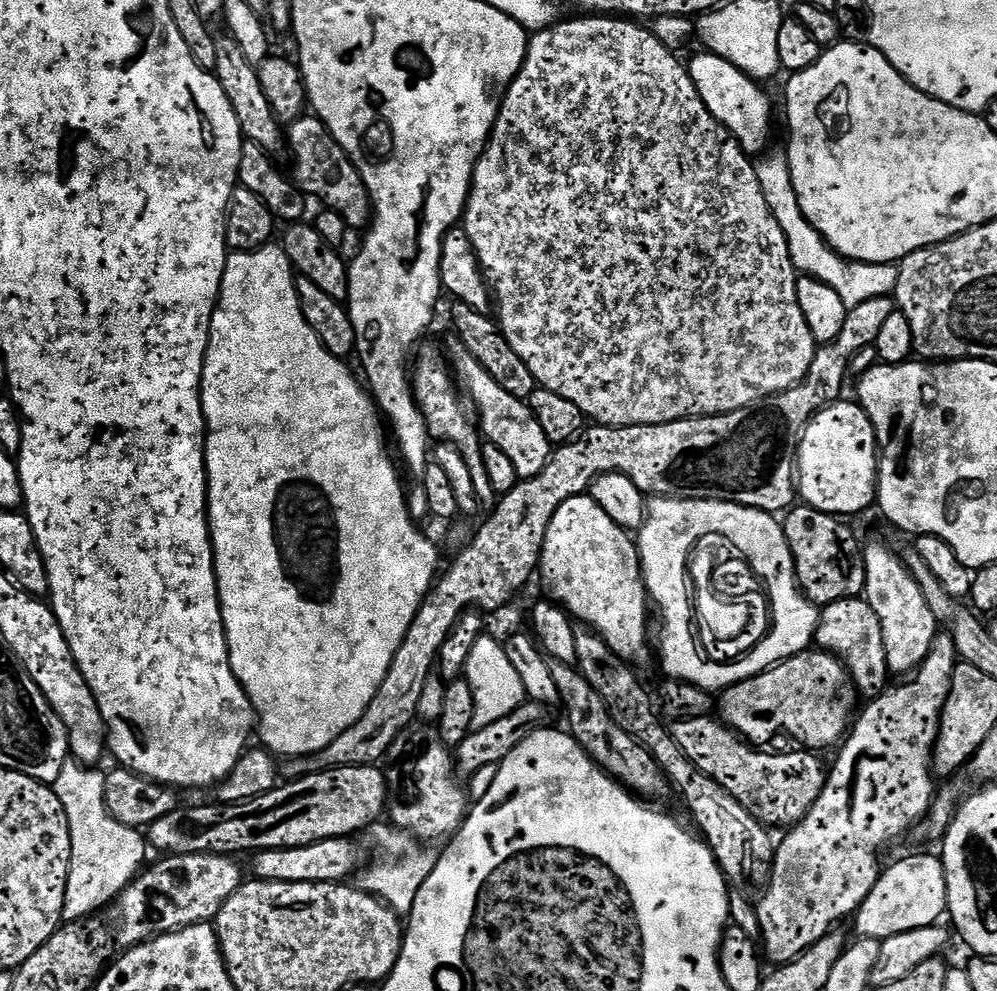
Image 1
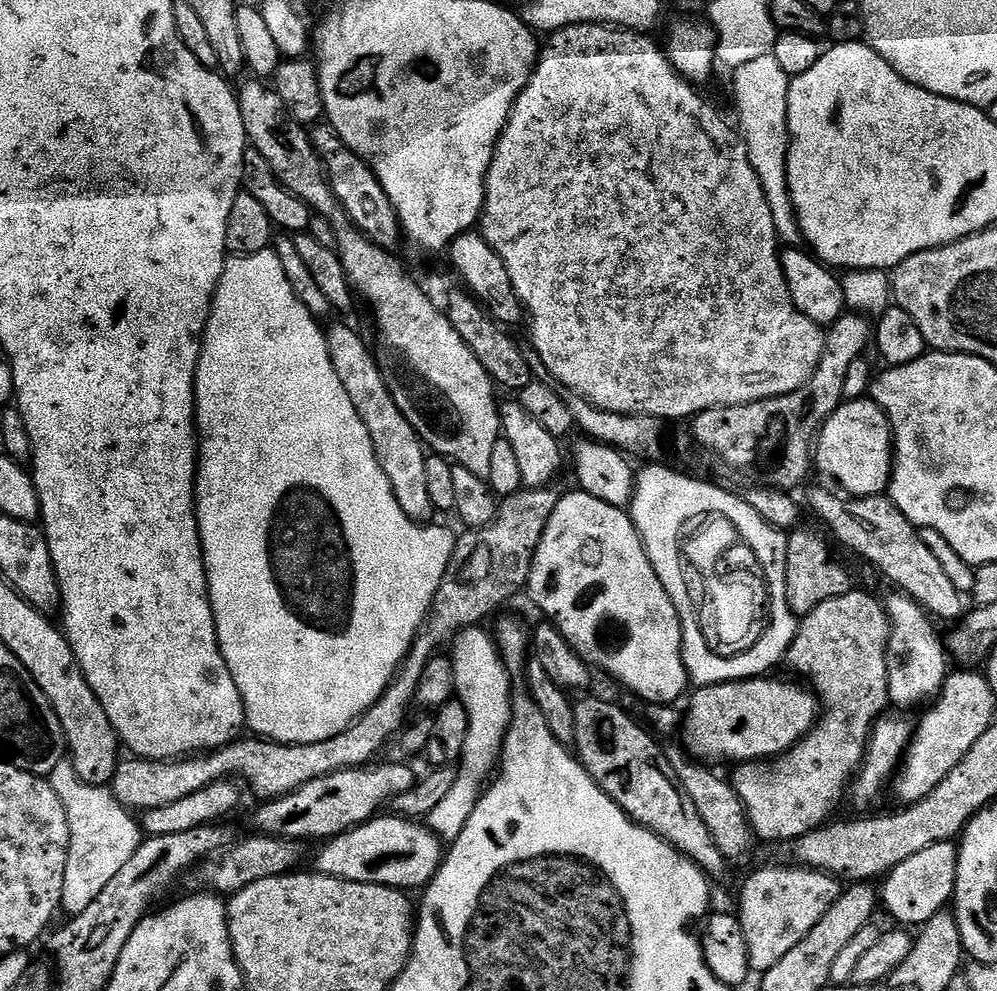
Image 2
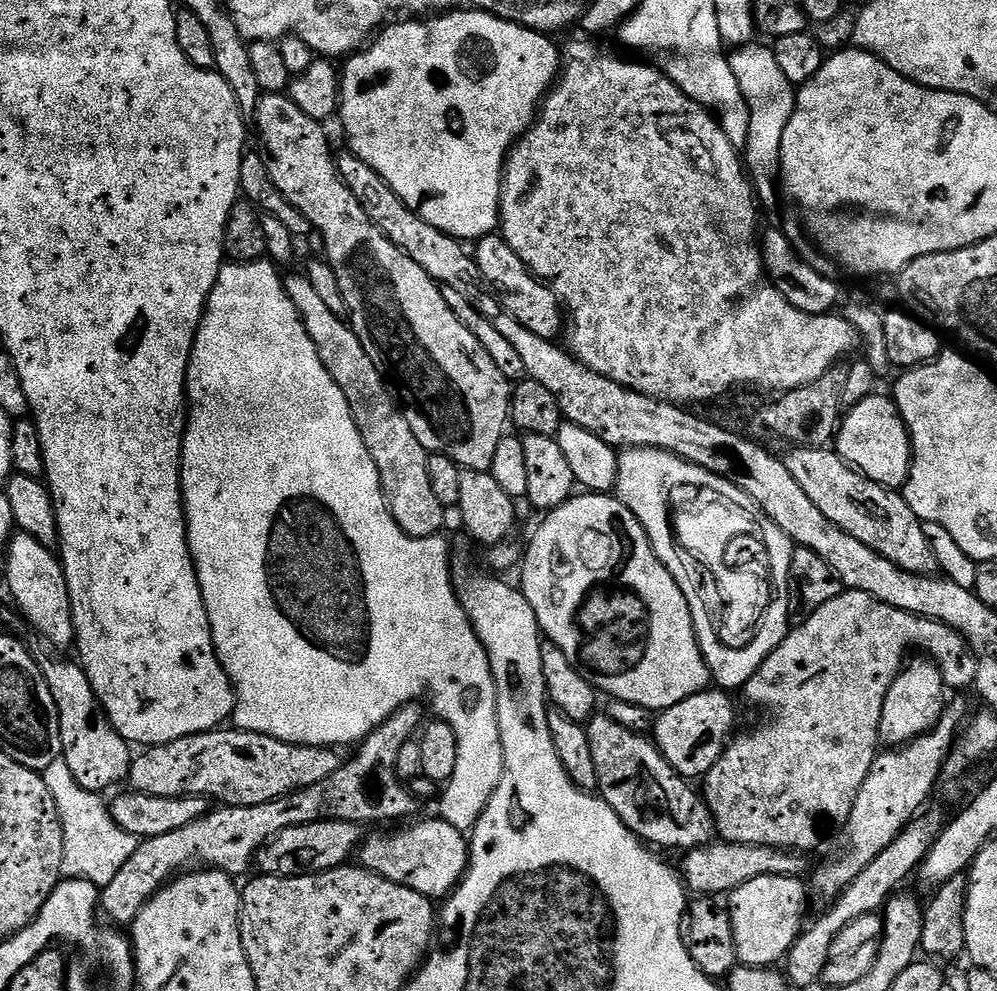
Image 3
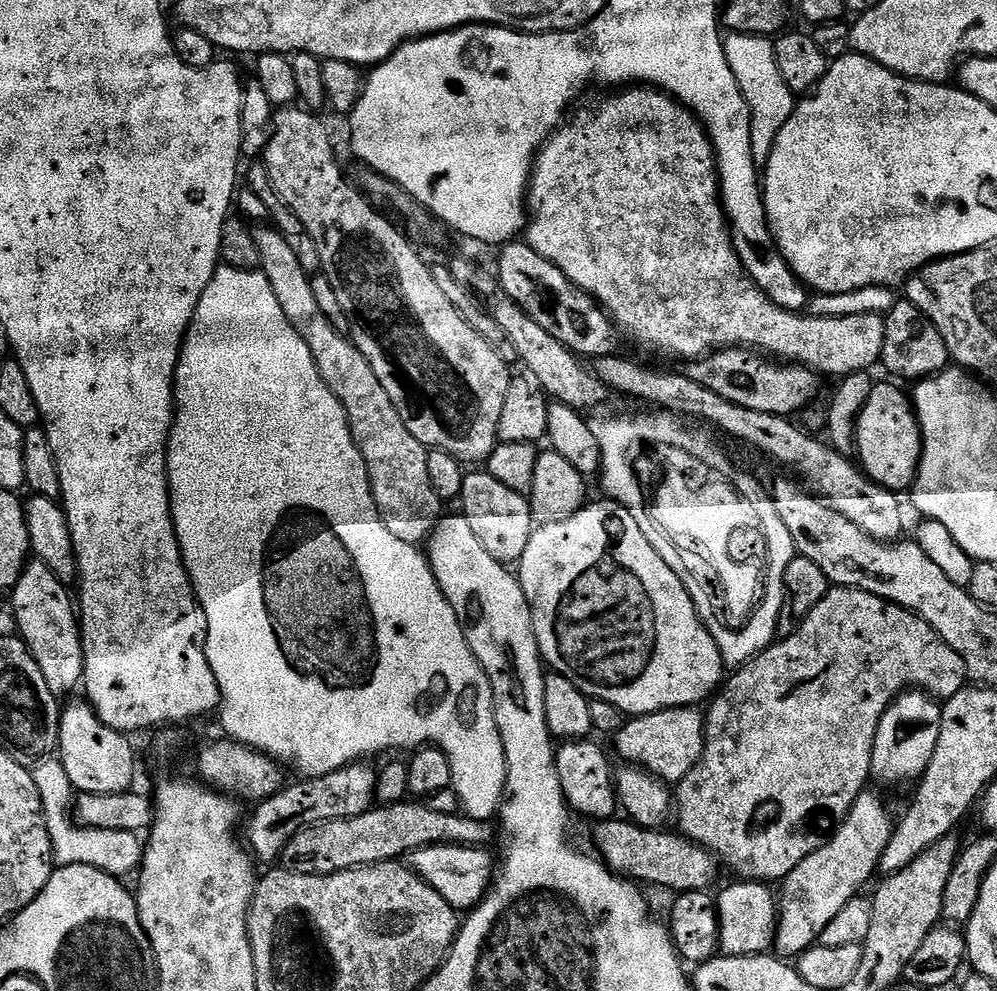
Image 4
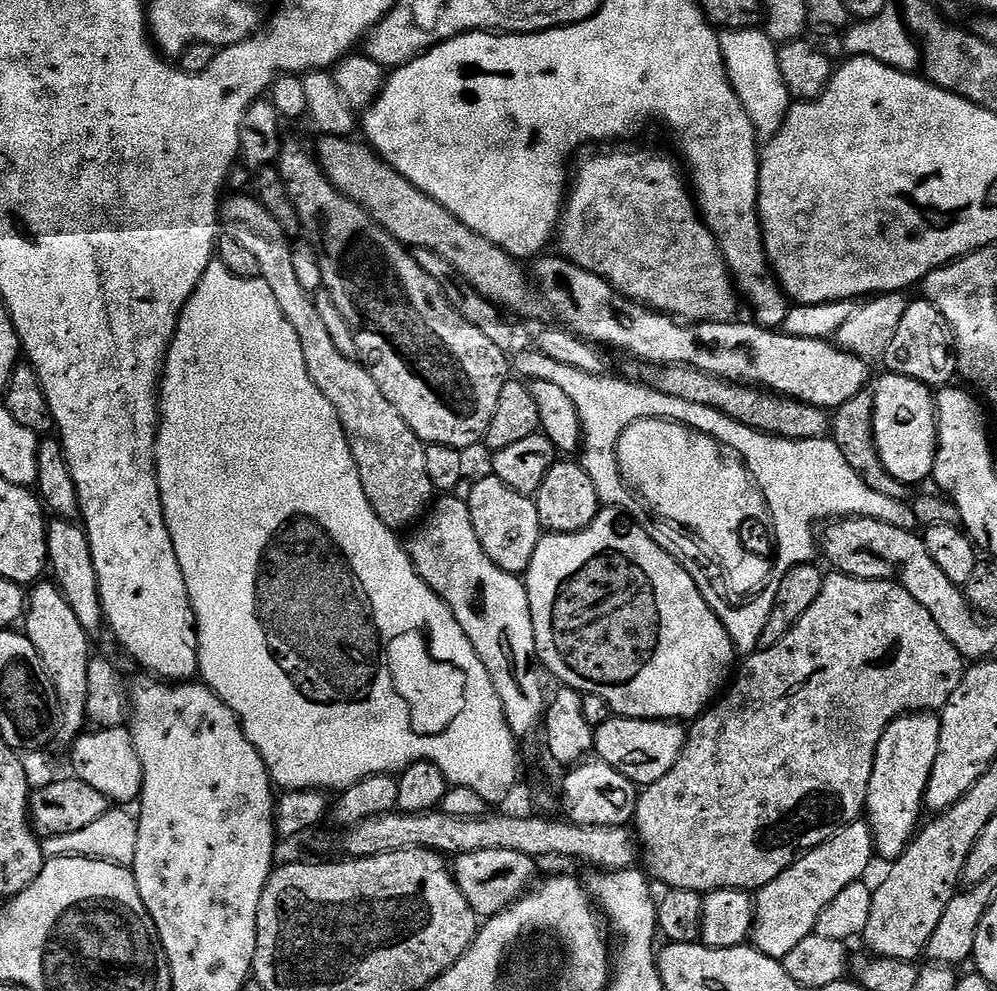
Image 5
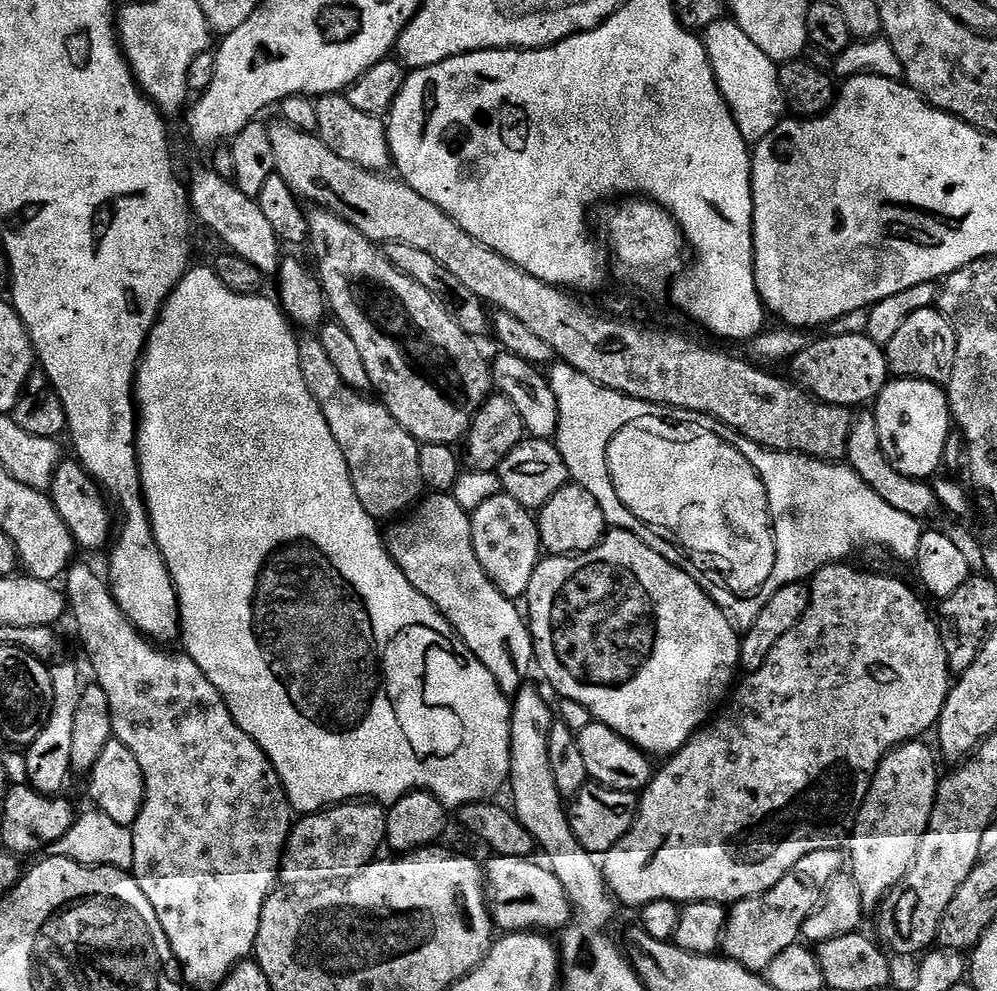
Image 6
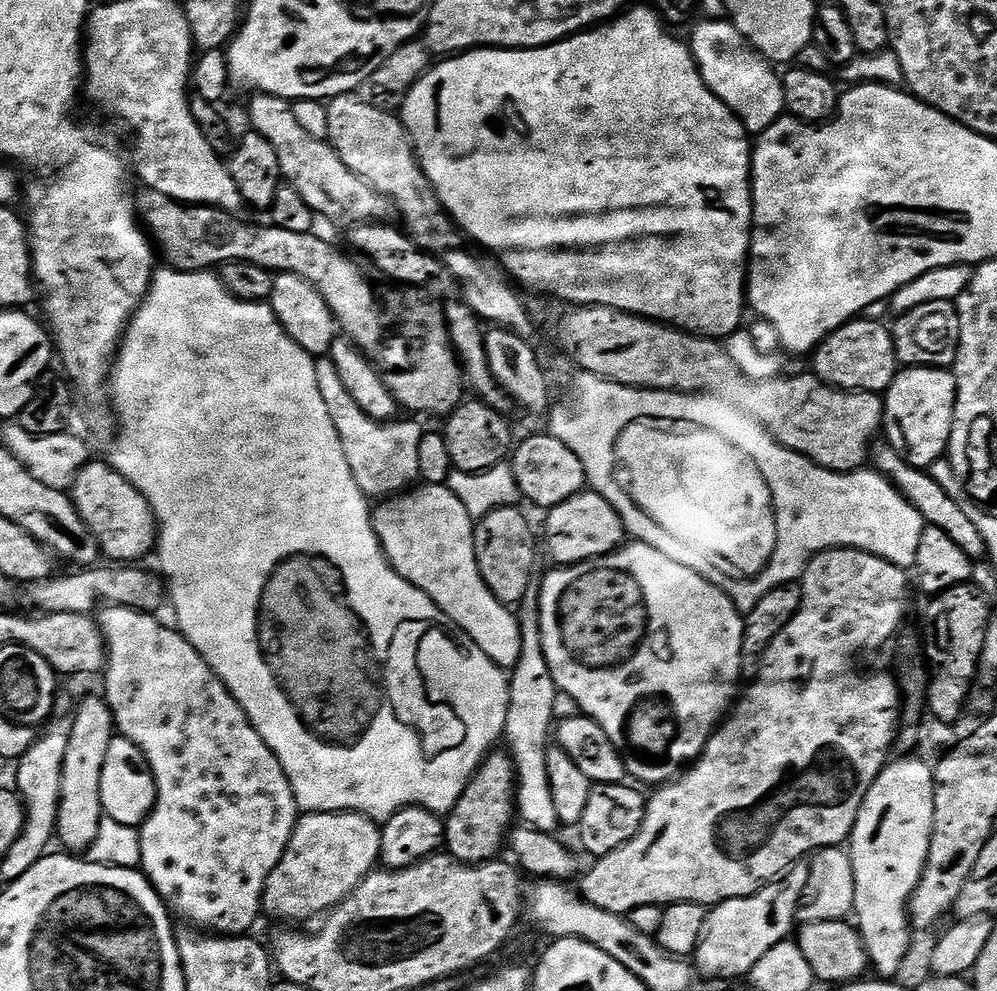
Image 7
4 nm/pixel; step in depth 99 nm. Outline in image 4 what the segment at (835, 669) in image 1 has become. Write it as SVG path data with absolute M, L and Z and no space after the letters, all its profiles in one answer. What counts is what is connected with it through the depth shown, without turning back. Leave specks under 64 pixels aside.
M695 707L667 708L629 719L614 737L616 752L629 765L643 768L669 785L675 786L686 776L704 753L703 711Z

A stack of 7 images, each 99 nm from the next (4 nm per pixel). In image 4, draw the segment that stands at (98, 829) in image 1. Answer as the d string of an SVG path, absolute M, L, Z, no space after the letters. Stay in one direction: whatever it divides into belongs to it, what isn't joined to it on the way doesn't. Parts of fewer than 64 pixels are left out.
M45 758L31 769L34 786L38 786L38 794L42 798L46 830L50 834L52 854L57 865L81 864L94 866L98 870L108 872L111 876L124 878L127 872L135 873L142 859L142 840L137 833L119 832L118 830L98 830L86 828L76 823L71 815L64 813L64 807L69 807L72 784L66 778L66 770L59 759Z

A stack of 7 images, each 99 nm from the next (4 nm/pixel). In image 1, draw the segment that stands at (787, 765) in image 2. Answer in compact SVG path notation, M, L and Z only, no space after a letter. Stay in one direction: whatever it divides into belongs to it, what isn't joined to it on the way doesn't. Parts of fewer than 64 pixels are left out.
M863 598L843 600L823 605L820 613L820 625L816 628L815 643L825 652L838 657L848 668L856 684L857 693L864 698L875 698L886 687L886 665L884 662L884 643L882 626L878 614Z

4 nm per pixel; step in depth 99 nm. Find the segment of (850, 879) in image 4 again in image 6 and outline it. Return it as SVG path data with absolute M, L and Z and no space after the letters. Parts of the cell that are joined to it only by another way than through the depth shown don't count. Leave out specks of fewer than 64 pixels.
M825 846L806 854L802 862L795 864L766 894L751 896L731 905L728 914L728 925L724 928L723 955L747 965L752 971L763 973L790 946L794 946L801 939L806 918L815 908L819 908L820 901L829 884L841 875L846 864L846 856L839 852L836 846Z

